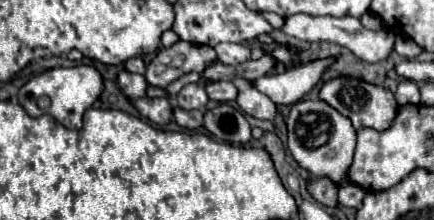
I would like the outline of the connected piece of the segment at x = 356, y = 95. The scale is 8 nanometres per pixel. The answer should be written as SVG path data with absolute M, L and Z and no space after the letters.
M339 76L339 78L331 78L331 80L323 82L323 86L319 90L319 98L325 100L329 106L333 106L343 116L347 116L355 128L387 130L397 114L397 100L391 90L363 82L359 78L351 78L351 76Z

